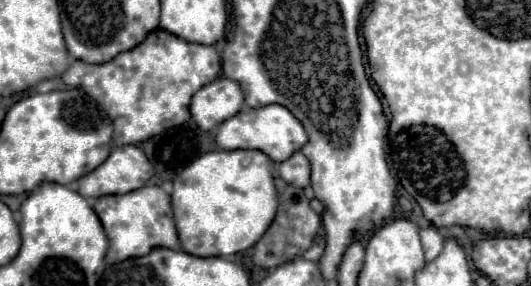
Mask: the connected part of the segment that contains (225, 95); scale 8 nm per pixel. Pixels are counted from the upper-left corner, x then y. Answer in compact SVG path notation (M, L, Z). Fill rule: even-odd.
M216 78L212 84L206 84L200 92L194 94L190 104L192 120L200 130L208 132L224 120L236 116L242 110L244 94L234 80Z

